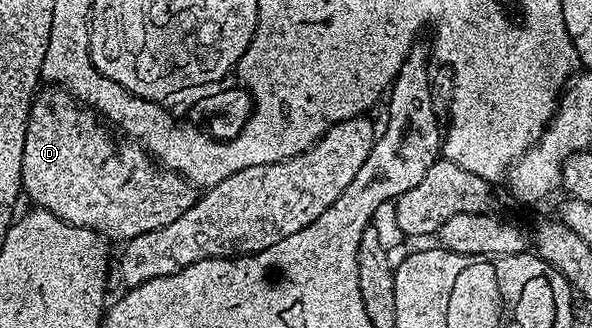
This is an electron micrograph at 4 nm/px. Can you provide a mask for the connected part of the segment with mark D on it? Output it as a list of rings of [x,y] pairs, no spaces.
[[[60,94],[41,98],[32,116],[32,126],[26,124],[26,148],[22,152],[20,184],[33,207],[49,210],[63,222],[71,226],[84,226],[108,240],[127,240],[142,236],[142,232],[174,224],[174,220],[178,220],[186,208],[194,205],[198,197],[197,187],[187,178],[157,165],[143,145],[129,144],[120,156],[114,156],[112,143],[108,142],[108,136],[96,126],[92,117],[77,110],[68,102],[68,98]]]

